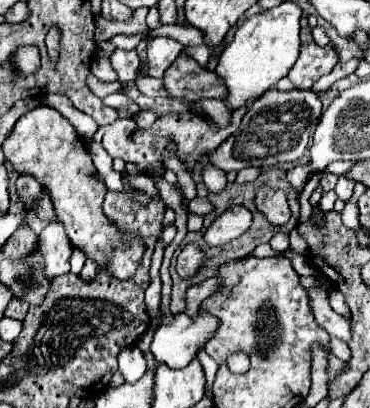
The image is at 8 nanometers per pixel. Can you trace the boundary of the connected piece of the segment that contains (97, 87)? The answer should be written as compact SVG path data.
M93 74L88 76L87 84L90 86L92 92L100 99L104 99L106 96L121 90L121 82L119 80L114 82L103 82L97 79Z

